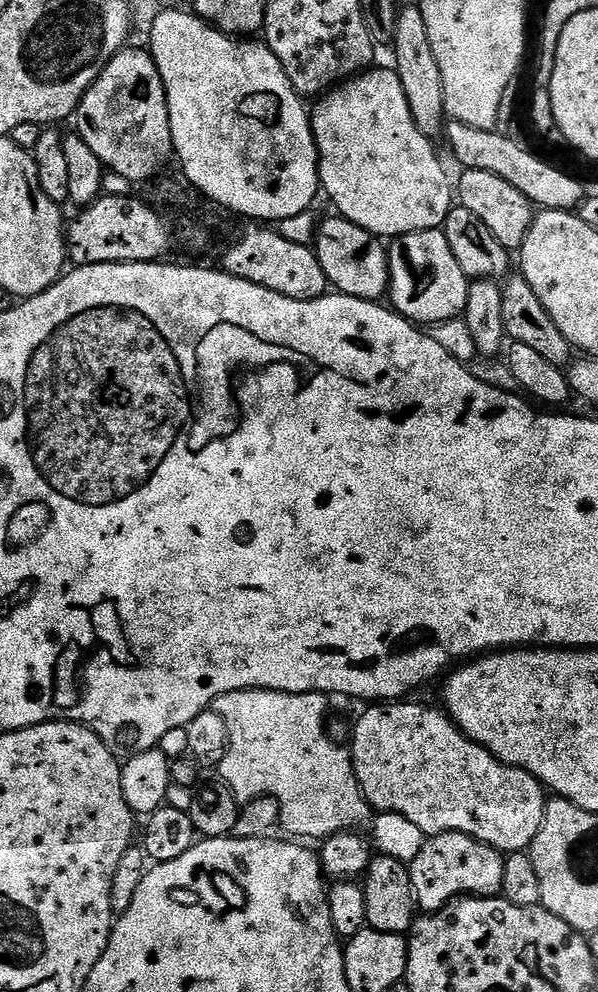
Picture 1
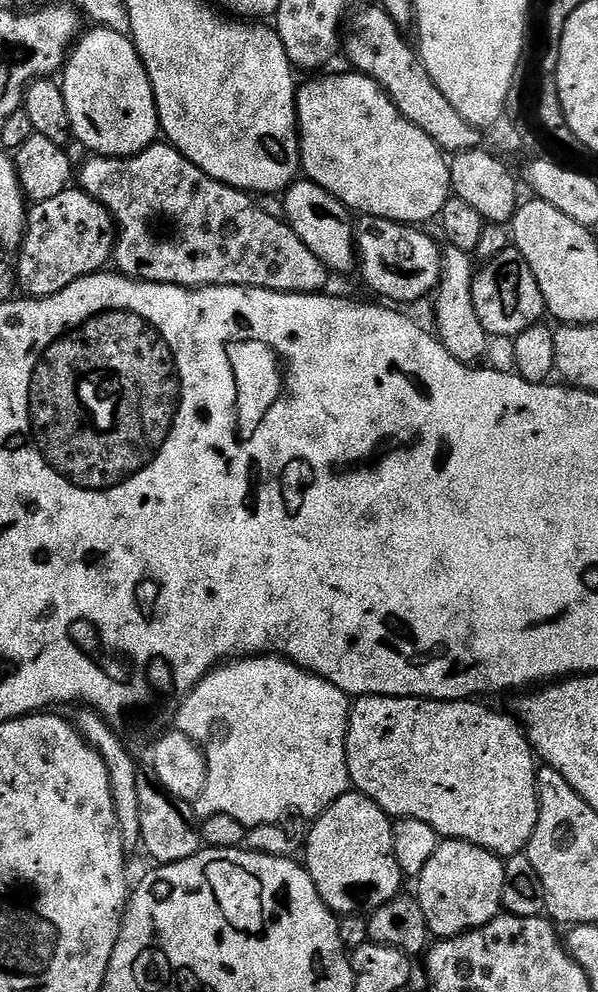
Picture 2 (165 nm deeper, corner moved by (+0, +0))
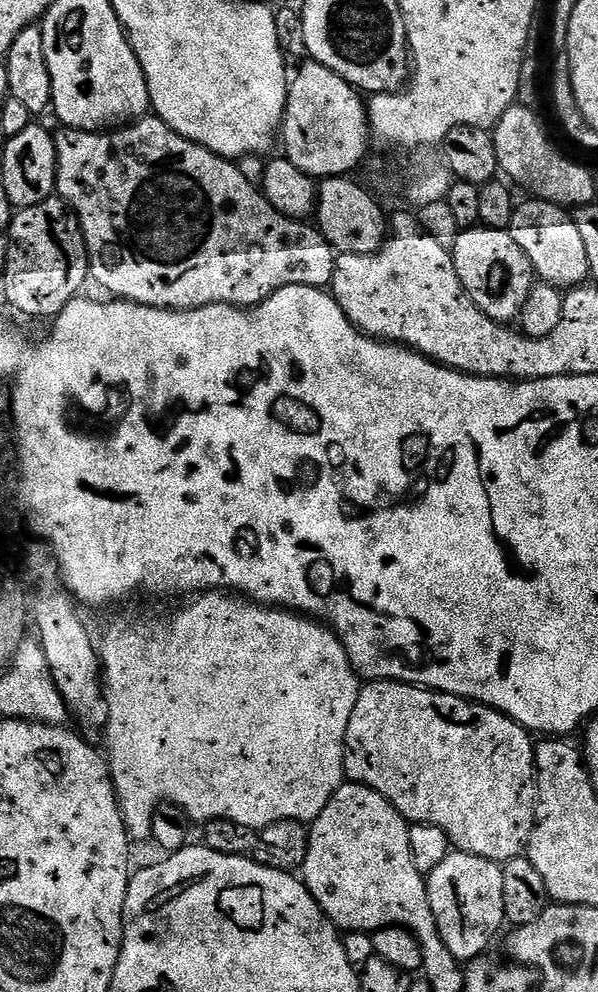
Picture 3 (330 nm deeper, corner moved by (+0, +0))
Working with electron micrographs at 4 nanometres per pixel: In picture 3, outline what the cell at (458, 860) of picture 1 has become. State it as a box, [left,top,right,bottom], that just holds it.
[427,850,506,962]

